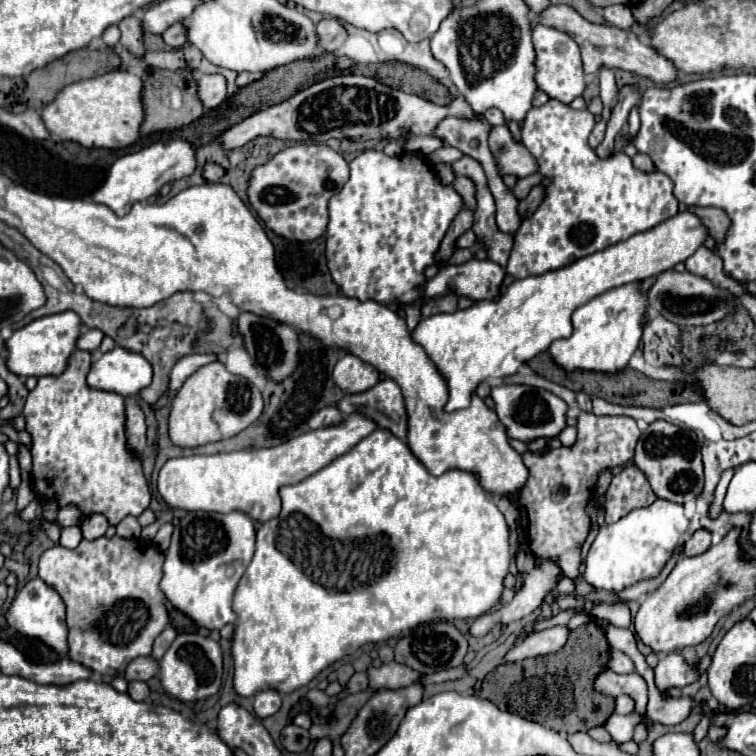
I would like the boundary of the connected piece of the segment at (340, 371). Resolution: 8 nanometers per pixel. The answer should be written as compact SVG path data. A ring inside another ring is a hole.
M345 353L335 365L333 379L345 393L361 393L379 381L379 371L359 357Z

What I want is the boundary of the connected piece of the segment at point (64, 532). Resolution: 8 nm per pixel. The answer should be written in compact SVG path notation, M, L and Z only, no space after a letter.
M79 525L64 527L61 529L59 544L68 549L74 549L79 545L83 536Z

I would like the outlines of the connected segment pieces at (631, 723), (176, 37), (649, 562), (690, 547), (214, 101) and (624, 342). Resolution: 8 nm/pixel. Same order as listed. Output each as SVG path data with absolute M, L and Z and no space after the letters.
M633 711L629 715L617 715L613 713L607 721L605 721L605 729L609 731L611 739L617 741L617 743L625 743L625 741L631 741L633 739L633 731L639 723L645 723L645 719Z
M177 23L177 25L171 25L171 27L163 33L163 39L165 39L165 43L171 45L173 49L179 49L179 47L183 47L183 45L187 43L187 31L185 31L185 27L183 27L181 23Z
M657 499L651 507L633 509L617 523L601 525L585 557L585 579L597 589L621 591L639 581L657 577L665 563L673 557L675 549L681 545L687 527L689 519L683 505L667 499Z
M697 529L683 545L683 555L701 555L711 547L711 533L707 529Z
M203 75L197 81L197 95L205 109L215 109L227 99L227 85L223 75Z
M627 283L593 297L591 301L573 311L571 315L573 335L551 343L549 351L555 363L559 363L567 371L573 369L603 371L603 373L621 371L641 343L643 327L649 321L647 309L649 299L641 291L641 283Z

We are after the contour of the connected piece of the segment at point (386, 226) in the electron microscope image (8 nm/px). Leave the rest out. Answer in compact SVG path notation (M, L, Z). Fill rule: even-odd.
M363 151L349 165L349 181L329 201L327 225L327 263L333 281L345 297L359 301L377 301L381 305L405 303L411 305L423 293L425 269L435 263L435 253L451 225L451 219L463 209L461 197L451 185L441 185L423 155L401 153L387 157L381 151Z

